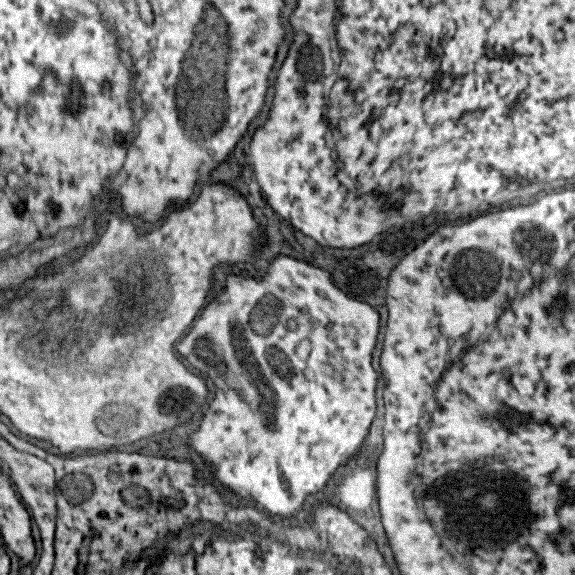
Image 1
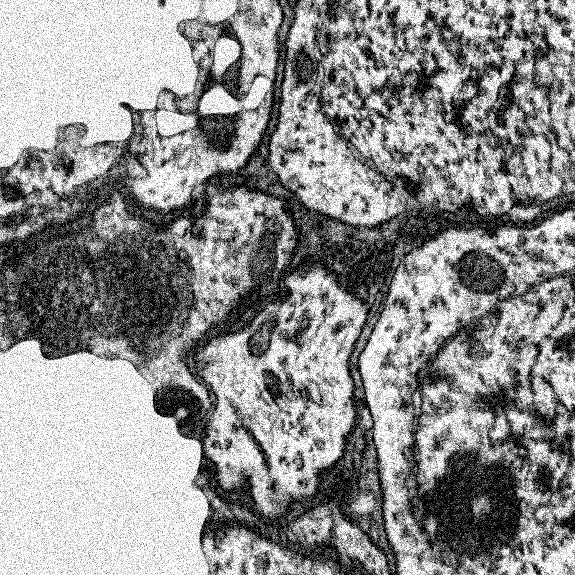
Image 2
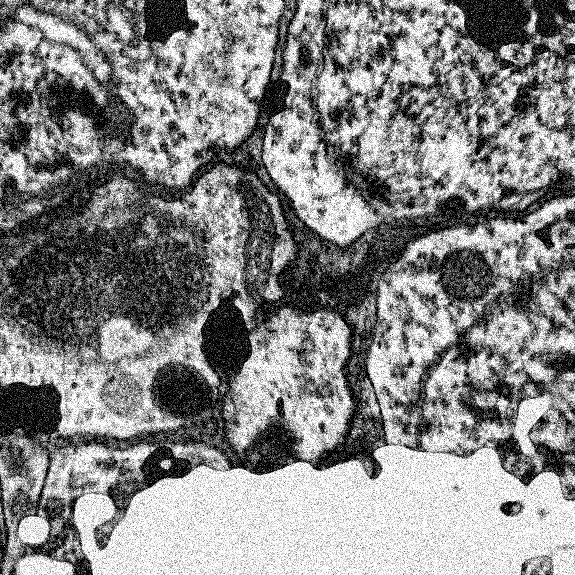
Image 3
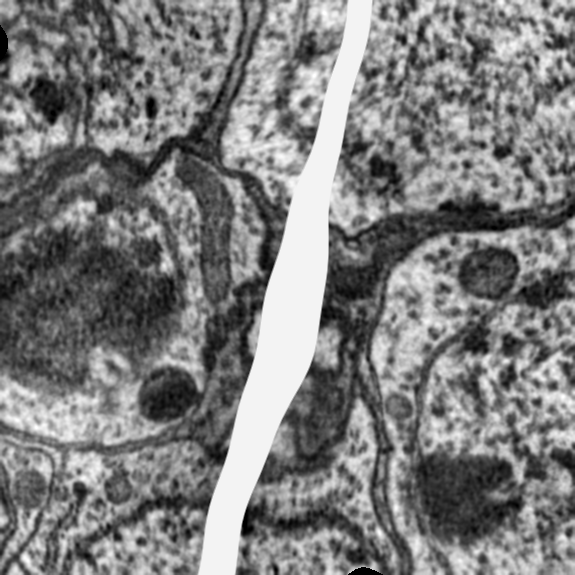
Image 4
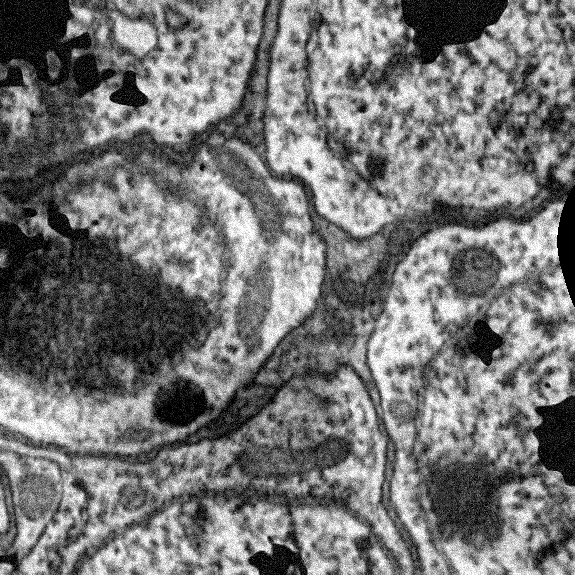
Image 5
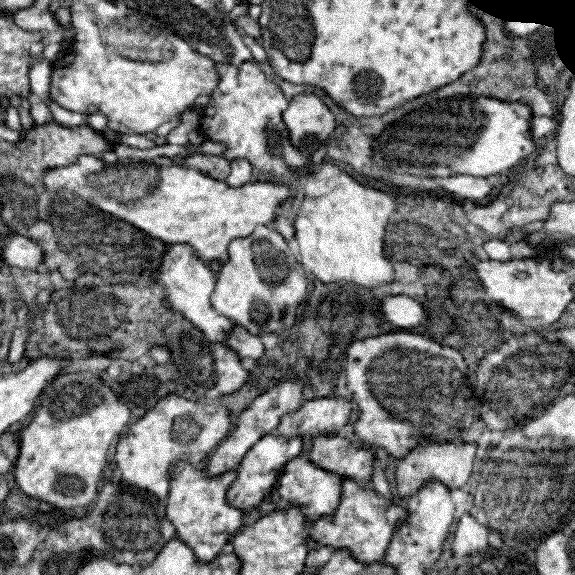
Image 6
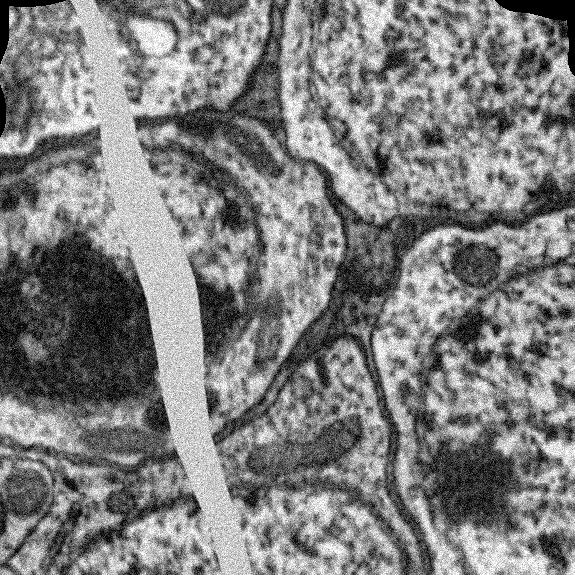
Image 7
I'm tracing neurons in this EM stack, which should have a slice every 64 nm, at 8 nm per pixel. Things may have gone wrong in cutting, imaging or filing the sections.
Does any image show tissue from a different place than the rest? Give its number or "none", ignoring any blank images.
6

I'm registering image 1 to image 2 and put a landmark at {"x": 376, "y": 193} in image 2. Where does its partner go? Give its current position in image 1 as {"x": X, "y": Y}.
{"x": 347, "y": 215}

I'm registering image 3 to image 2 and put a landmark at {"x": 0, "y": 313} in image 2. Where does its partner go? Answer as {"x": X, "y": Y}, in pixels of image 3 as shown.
{"x": 14, "y": 290}

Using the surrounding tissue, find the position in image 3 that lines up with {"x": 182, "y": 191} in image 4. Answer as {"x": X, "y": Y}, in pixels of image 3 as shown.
{"x": 231, "y": 200}

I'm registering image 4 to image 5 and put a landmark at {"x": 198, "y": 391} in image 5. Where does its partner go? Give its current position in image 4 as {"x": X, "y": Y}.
{"x": 186, "y": 380}

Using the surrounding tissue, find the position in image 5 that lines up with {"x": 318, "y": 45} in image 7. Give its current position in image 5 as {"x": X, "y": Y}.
{"x": 314, "y": 48}

